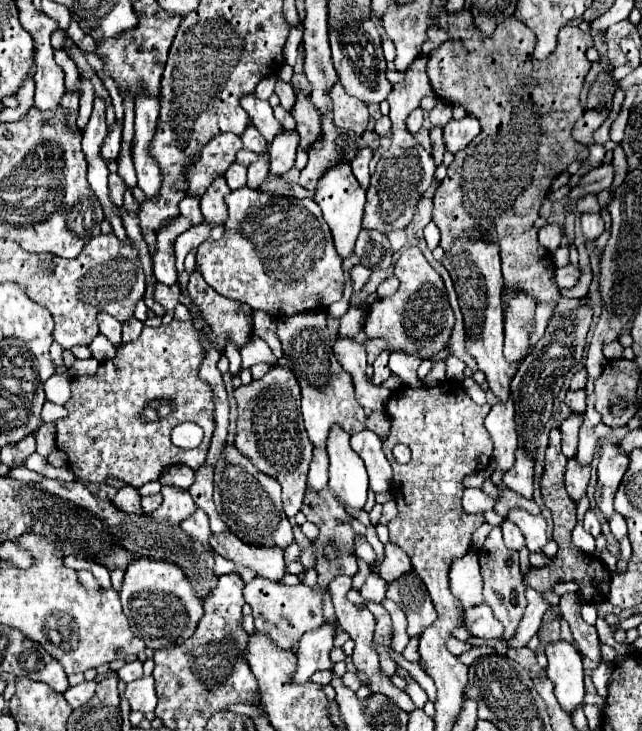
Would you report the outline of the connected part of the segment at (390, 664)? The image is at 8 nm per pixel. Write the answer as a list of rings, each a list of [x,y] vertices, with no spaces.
[[[376,639],[373,640],[373,646],[379,654],[382,673],[391,678],[395,675],[397,664],[390,658],[390,648],[380,645]]]

